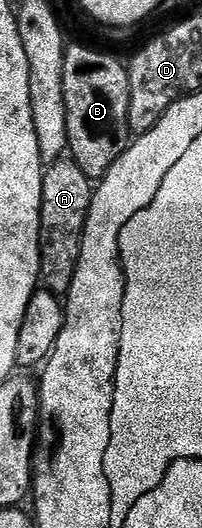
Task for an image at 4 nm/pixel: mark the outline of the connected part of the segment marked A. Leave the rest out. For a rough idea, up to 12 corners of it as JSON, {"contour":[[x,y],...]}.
{"contour":[[70,157],[41,183],[41,282],[67,294],[94,198]]}

